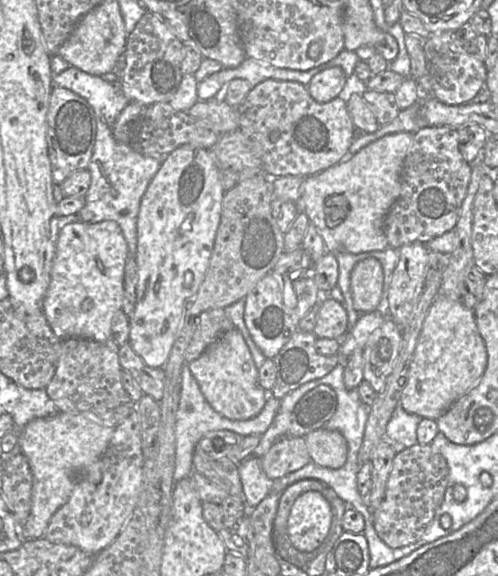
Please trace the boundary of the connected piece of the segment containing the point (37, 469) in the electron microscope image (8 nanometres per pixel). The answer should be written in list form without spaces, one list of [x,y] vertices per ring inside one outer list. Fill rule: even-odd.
[[[58,413],[50,418],[34,419],[21,429],[17,437],[20,452],[26,457],[33,476],[32,505],[24,524],[25,540],[44,537],[51,517],[68,501],[78,478],[86,479],[93,484],[101,482],[101,457],[109,445],[114,429],[100,425],[82,414],[64,413]]]

